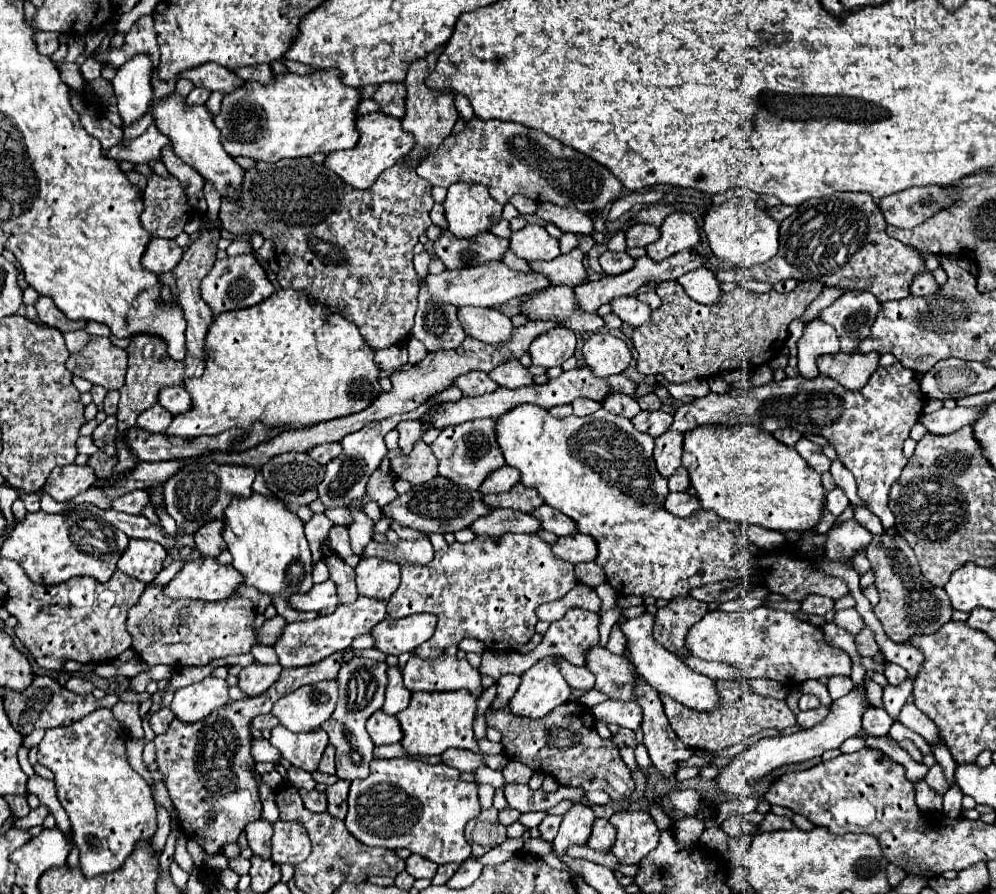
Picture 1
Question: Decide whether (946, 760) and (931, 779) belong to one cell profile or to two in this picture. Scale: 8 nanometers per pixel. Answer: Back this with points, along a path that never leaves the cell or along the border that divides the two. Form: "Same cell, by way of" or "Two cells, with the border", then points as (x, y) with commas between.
Two cells, with the border (937, 764), (940, 764), (944, 768), (946, 779), (948, 780), (948, 783), (950, 785)

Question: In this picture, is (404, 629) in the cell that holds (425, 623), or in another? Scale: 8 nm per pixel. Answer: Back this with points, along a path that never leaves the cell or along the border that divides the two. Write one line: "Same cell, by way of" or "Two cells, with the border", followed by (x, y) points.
Same cell, by way of (414, 628)

